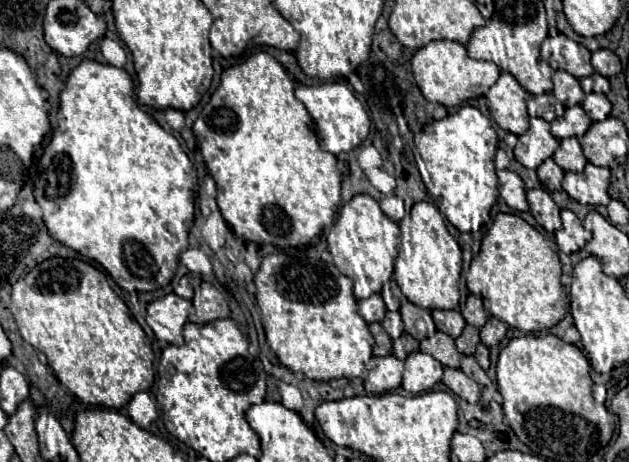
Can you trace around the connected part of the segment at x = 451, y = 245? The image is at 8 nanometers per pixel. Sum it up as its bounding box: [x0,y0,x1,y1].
[395,202,462,310]

